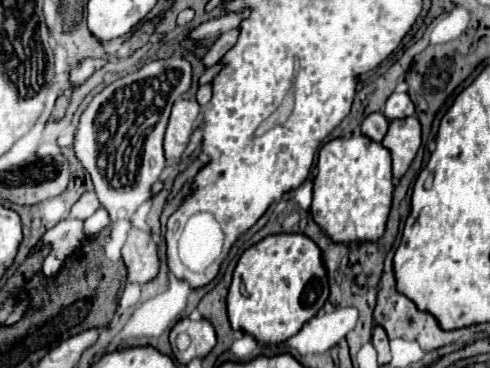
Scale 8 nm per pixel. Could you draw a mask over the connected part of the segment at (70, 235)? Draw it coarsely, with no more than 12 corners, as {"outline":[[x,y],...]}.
{"outline":[[66,219],[47,231],[58,259],[66,260],[85,241],[83,221]]}

